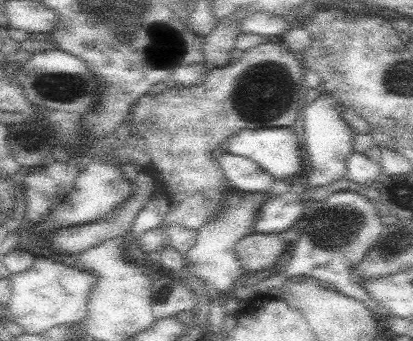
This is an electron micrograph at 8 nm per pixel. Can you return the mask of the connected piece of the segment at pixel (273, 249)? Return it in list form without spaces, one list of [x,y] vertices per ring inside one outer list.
[[[251,233],[235,245],[235,257],[241,261],[245,267],[245,273],[261,273],[269,265],[277,261],[277,257],[283,251],[283,241],[273,235],[263,235],[263,233]]]

